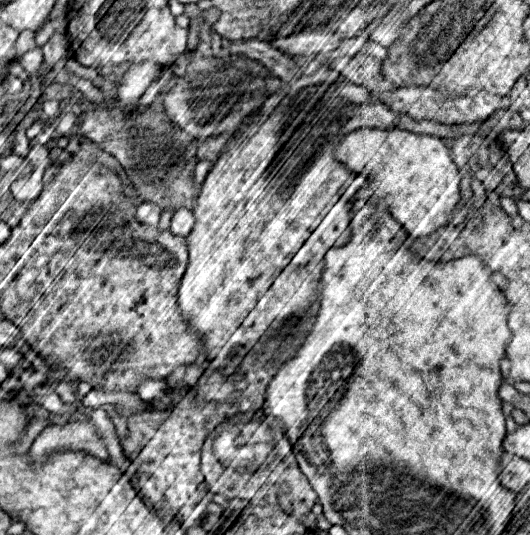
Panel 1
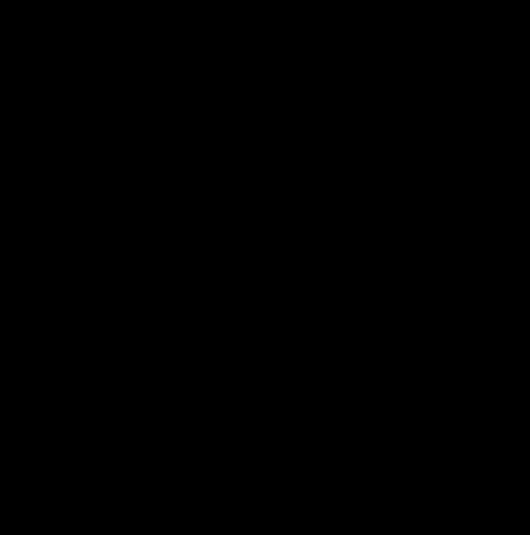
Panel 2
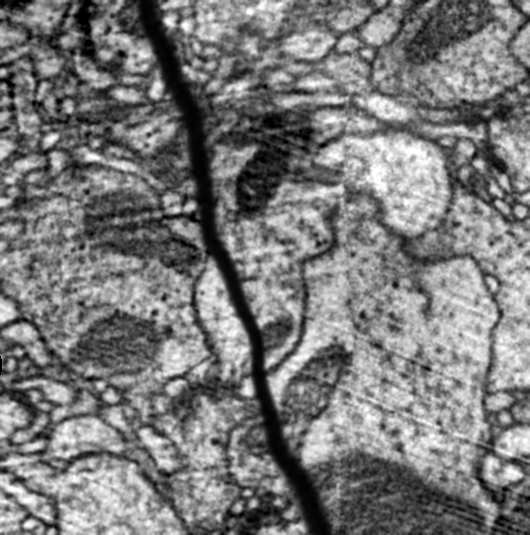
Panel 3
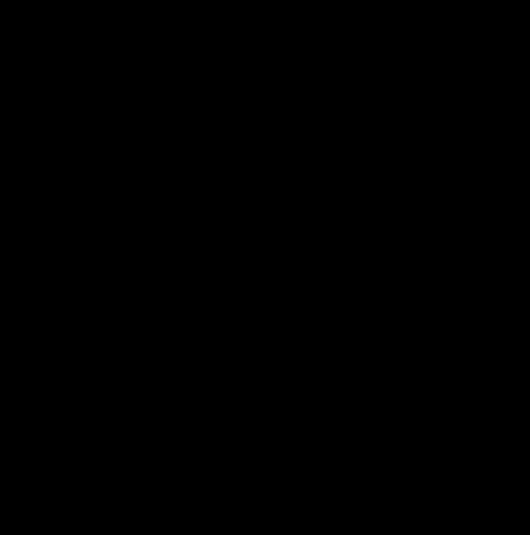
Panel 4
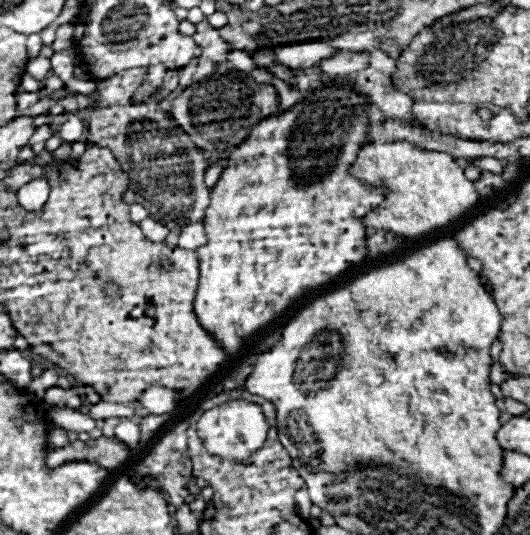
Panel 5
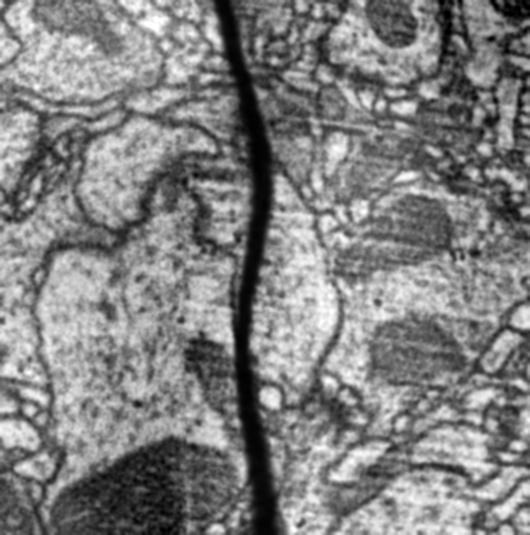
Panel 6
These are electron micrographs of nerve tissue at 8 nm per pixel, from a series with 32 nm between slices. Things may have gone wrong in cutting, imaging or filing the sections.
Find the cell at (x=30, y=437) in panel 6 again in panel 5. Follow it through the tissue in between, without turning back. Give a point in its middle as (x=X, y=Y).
(x=520, y=435)

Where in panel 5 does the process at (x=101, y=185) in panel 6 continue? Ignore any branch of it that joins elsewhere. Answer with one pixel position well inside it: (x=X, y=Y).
(x=426, y=199)

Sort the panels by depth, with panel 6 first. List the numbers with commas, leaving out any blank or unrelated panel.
6, 3, 1, 5

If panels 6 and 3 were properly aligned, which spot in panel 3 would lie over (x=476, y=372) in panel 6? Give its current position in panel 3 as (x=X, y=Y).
(x=56, y=365)

